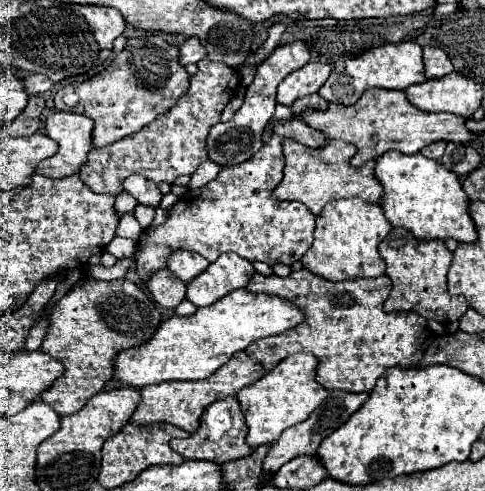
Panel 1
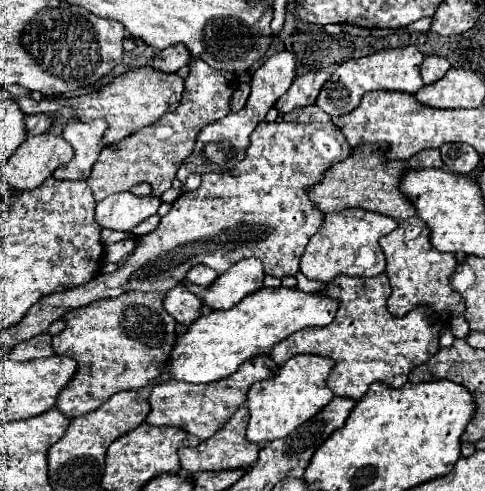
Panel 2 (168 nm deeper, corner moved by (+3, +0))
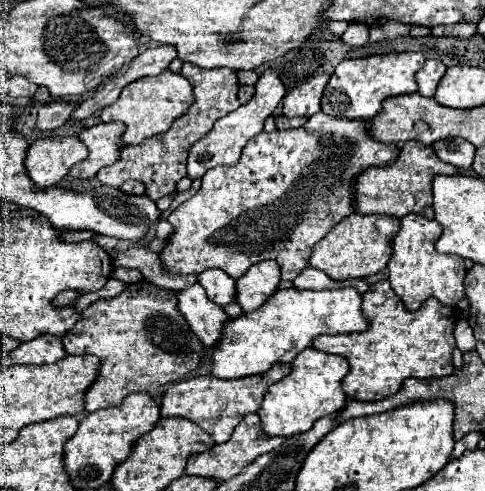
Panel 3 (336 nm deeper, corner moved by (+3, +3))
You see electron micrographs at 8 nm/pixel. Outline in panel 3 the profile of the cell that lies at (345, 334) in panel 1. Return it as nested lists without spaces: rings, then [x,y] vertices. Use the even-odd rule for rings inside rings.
[[[384,279],[374,283],[372,289],[364,293],[362,309],[370,321],[368,331],[320,335],[314,341],[316,349],[348,359],[350,373],[346,375],[342,387],[350,399],[380,401],[398,393],[408,377],[440,379],[452,375],[452,347],[456,347],[454,327],[458,321],[452,307],[442,305],[438,299],[428,299],[418,311],[408,311]]]

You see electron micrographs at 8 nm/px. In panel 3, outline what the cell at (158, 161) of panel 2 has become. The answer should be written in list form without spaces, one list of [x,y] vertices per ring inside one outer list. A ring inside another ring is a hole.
[[[184,63],[180,75],[184,75],[194,87],[196,101],[192,103],[188,113],[182,115],[180,119],[176,119],[176,123],[166,133],[144,139],[142,143],[132,145],[132,147],[122,147],[120,161],[98,171],[96,179],[102,185],[120,187],[124,181],[136,179],[146,185],[146,195],[152,201],[158,201],[160,197],[170,195],[176,189],[178,181],[186,177],[186,159],[188,159],[190,147],[212,129],[216,119],[224,117],[230,111],[240,107],[240,101],[236,97],[238,87],[240,87],[236,71],[232,71],[232,69],[202,69],[202,67],[196,67],[194,63]]]

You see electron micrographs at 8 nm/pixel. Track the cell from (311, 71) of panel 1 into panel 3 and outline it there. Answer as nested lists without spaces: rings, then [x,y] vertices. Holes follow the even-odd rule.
[[[314,75],[284,97],[284,117],[312,117],[320,111],[320,97],[328,83],[328,75]]]

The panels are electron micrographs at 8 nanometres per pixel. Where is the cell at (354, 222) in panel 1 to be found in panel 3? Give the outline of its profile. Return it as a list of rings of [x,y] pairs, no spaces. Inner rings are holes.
[[[352,213],[348,219],[342,219],[338,225],[330,229],[330,233],[324,239],[316,243],[310,257],[310,265],[322,269],[330,279],[336,281],[362,279],[384,271],[392,255],[392,243],[390,239],[378,235],[376,221],[378,215],[360,215],[360,213]]]

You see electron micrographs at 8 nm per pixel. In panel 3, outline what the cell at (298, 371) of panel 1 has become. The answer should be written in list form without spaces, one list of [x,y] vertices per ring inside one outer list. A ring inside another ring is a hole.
[[[306,349],[294,361],[296,363],[292,363],[292,373],[268,387],[268,393],[264,395],[262,407],[258,411],[262,419],[262,429],[268,435],[290,437],[290,435],[304,433],[312,429],[312,425],[318,419],[344,409],[348,401],[342,389],[342,379],[348,375],[350,365],[344,357],[330,355],[316,349]]]

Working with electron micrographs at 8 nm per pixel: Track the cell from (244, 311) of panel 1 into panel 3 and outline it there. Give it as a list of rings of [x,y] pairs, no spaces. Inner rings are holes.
[[[354,287],[332,291],[300,291],[278,289],[268,303],[254,313],[244,313],[224,327],[224,337],[214,347],[212,375],[220,379],[240,379],[248,375],[262,375],[274,363],[292,363],[296,355],[320,335],[340,335],[366,331],[368,319],[362,313],[362,293]]]

